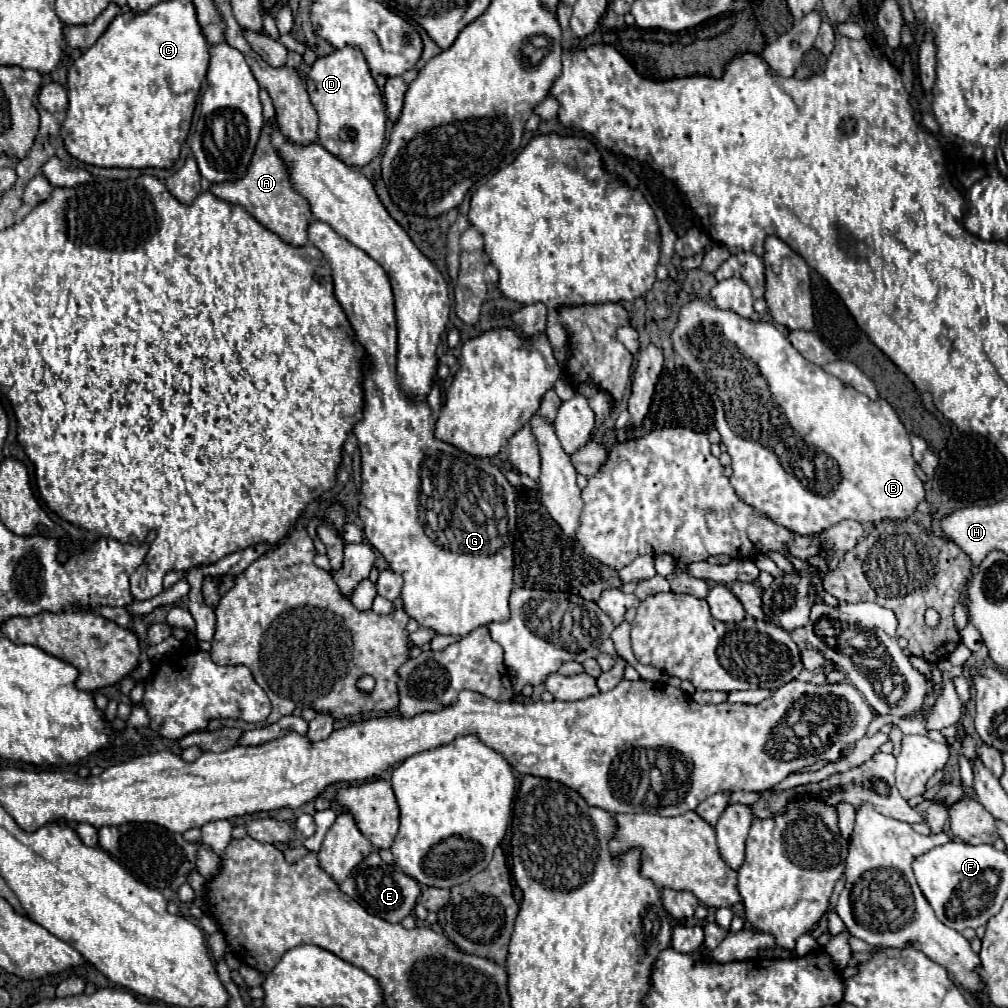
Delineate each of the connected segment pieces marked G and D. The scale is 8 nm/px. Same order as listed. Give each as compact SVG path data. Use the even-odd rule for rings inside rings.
M314 220L308 226L308 238L310 242L324 254L324 258L332 266L332 280L334 280L334 292L338 302L342 304L354 332L356 340L364 346L366 350L366 368L364 368L364 418L354 426L354 434L358 438L360 454L362 454L362 502L360 502L360 518L364 522L364 532L368 542L386 558L388 566L392 572L398 572L404 578L404 588L401 591L401 598L404 600L404 612L414 618L422 628L434 630L436 634L452 634L452 636L466 636L468 632L476 630L478 626L486 626L490 622L506 622L510 618L508 610L508 598L514 588L514 548L512 548L512 532L516 532L516 488L506 480L502 470L492 464L490 458L476 458L470 456L452 444L446 444L442 440L434 438L434 418L432 412L426 404L418 404L408 400L408 396L400 390L398 378L396 378L396 316L394 316L394 296L392 288L388 282L386 272L378 262L374 262L366 252L350 244L346 238L342 238L332 226L326 222Z
M346 46L318 58L306 78L308 96L318 112L318 142L348 166L366 166L382 150L386 136L386 112L382 92L358 48Z

